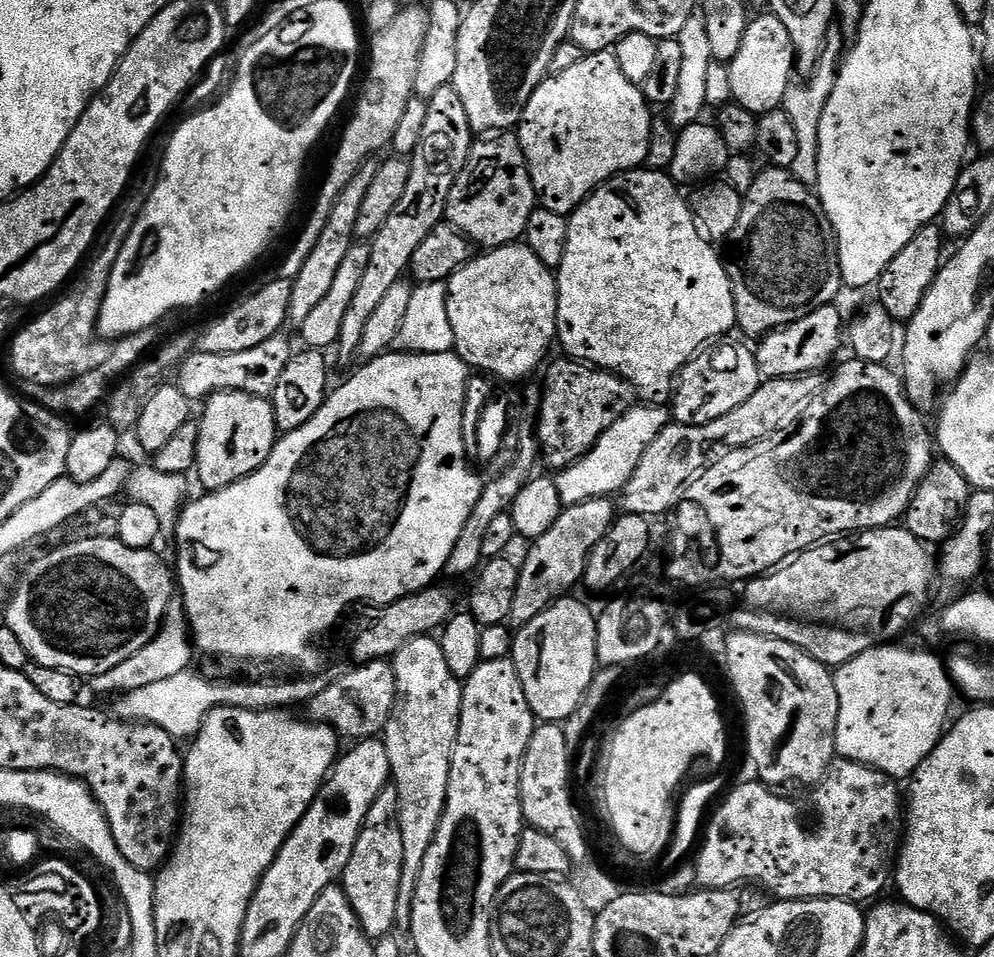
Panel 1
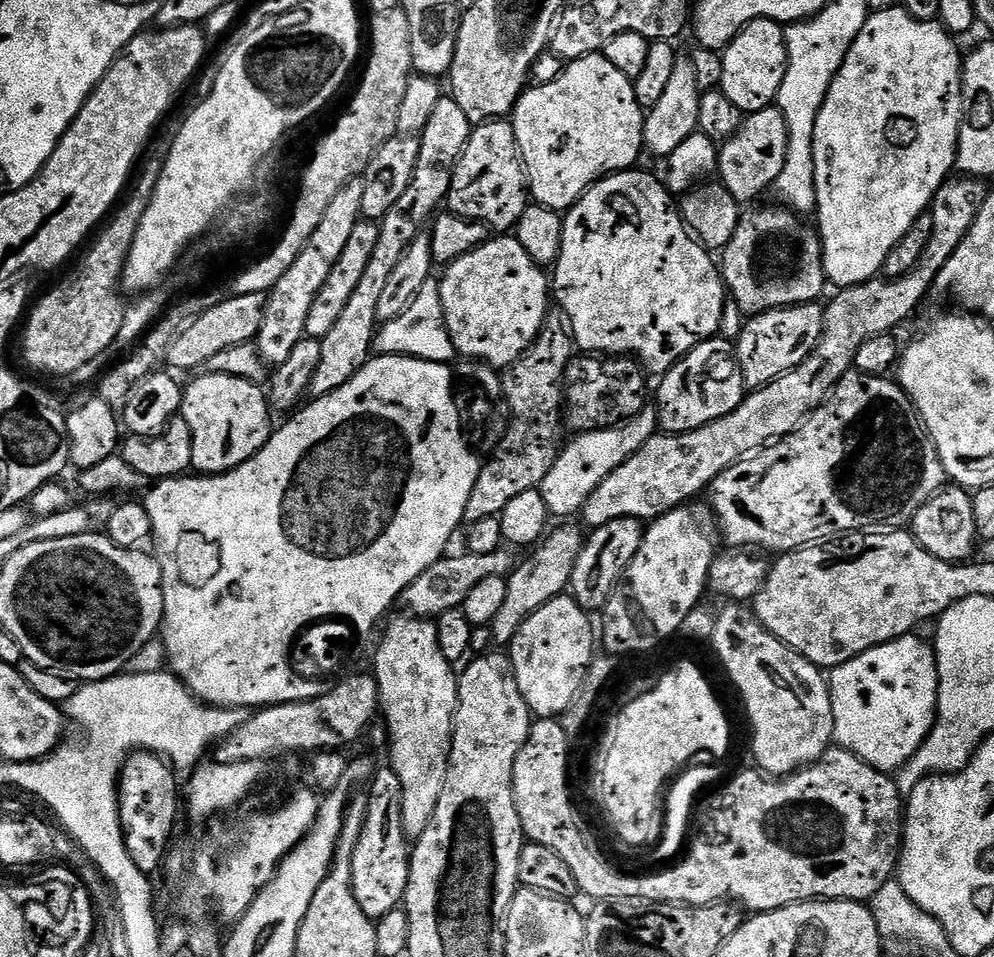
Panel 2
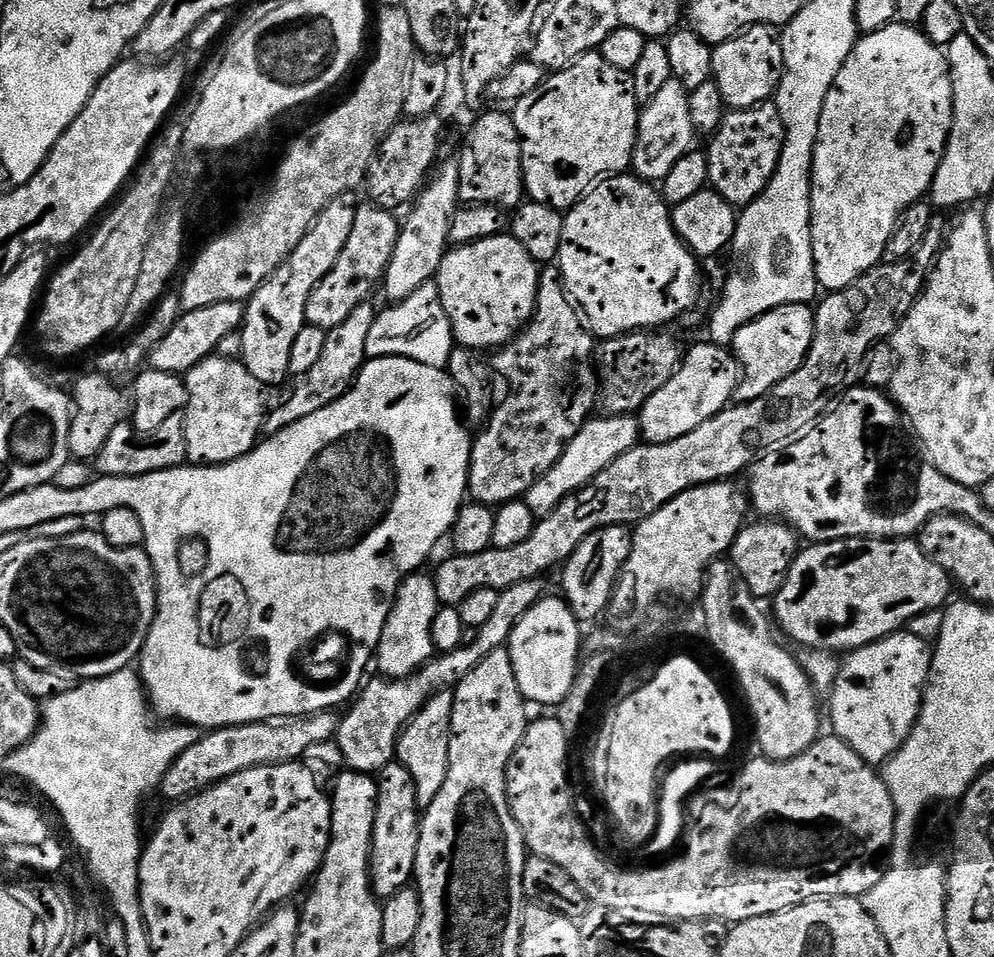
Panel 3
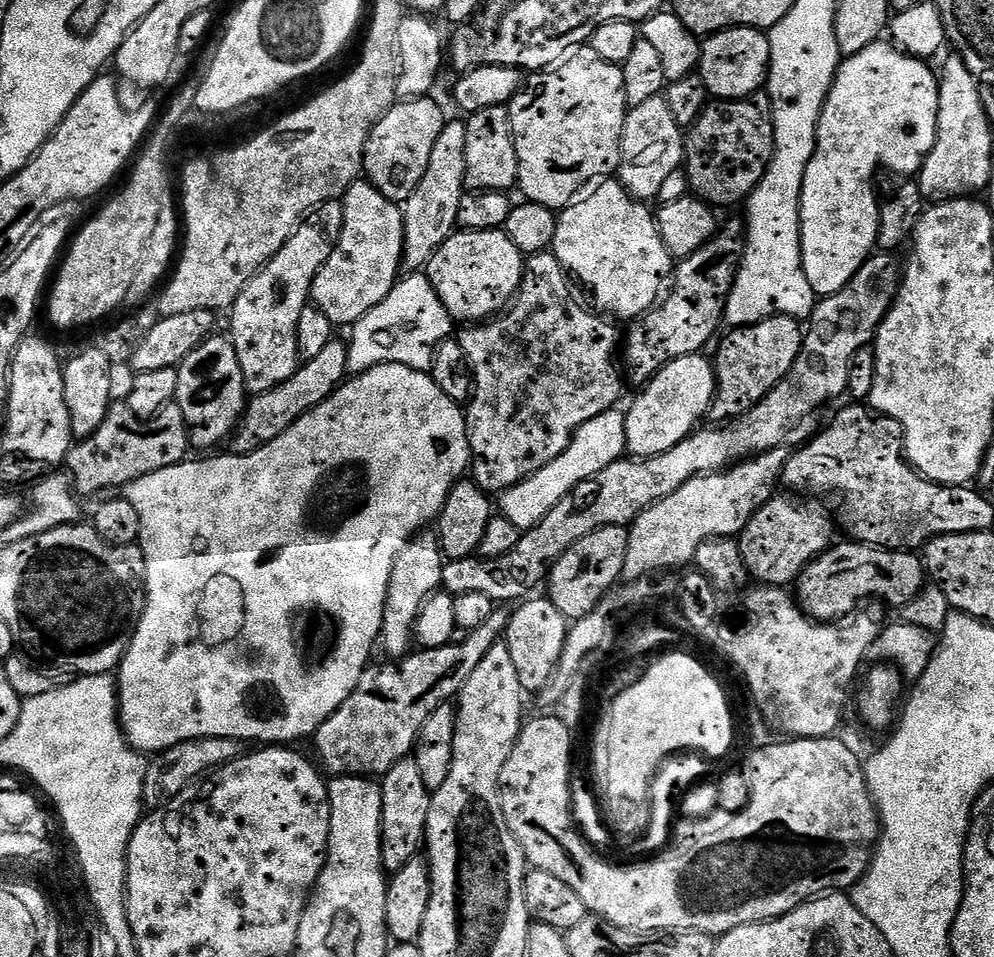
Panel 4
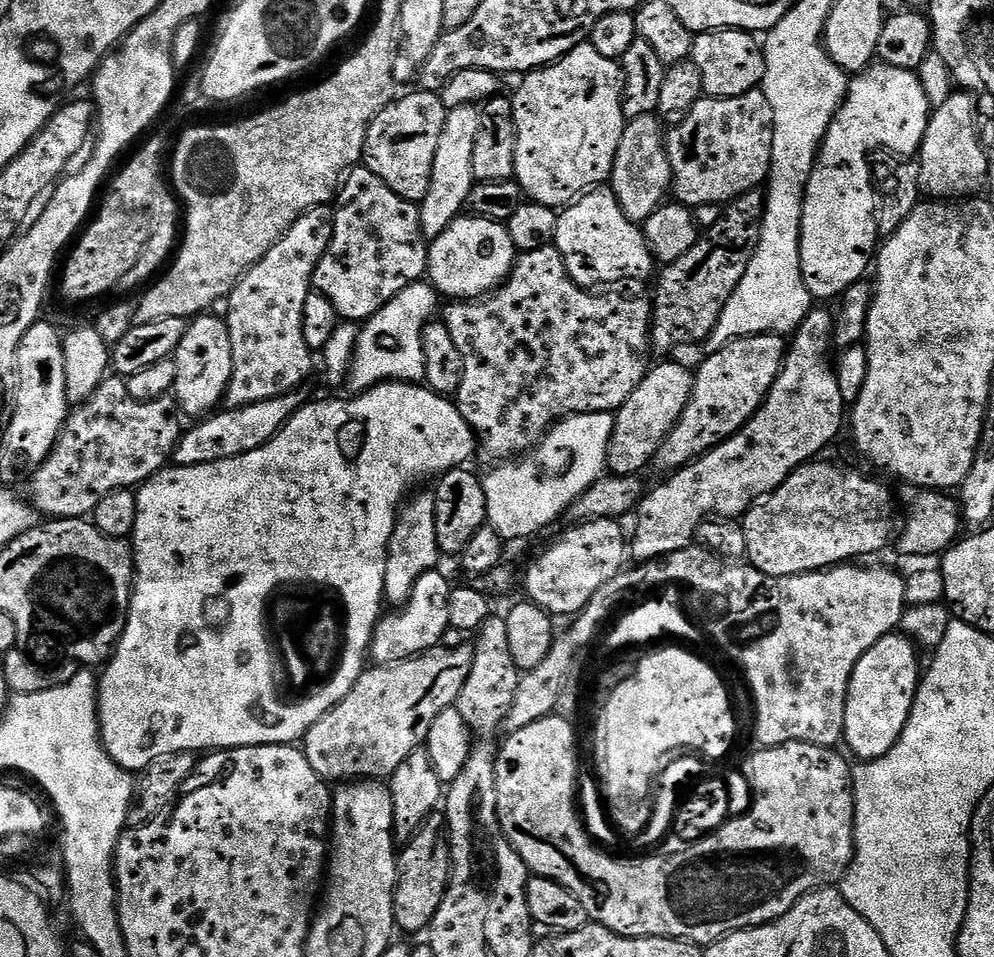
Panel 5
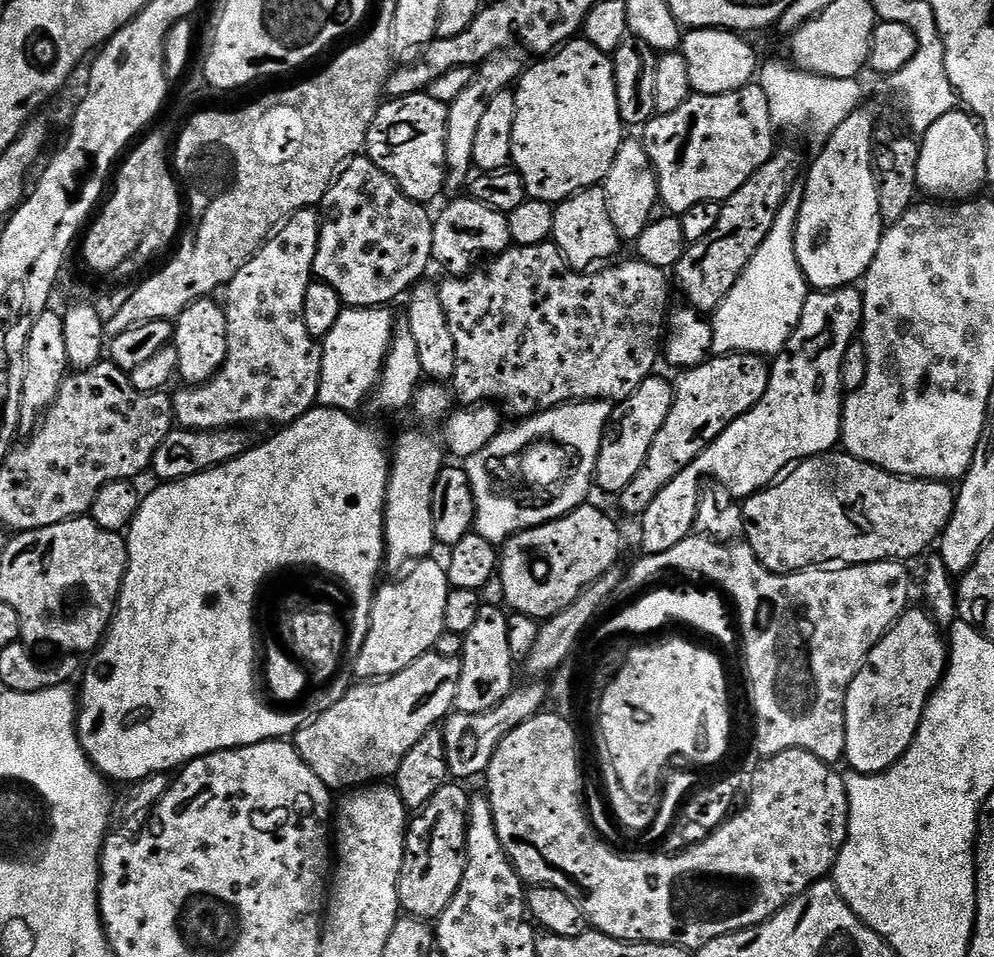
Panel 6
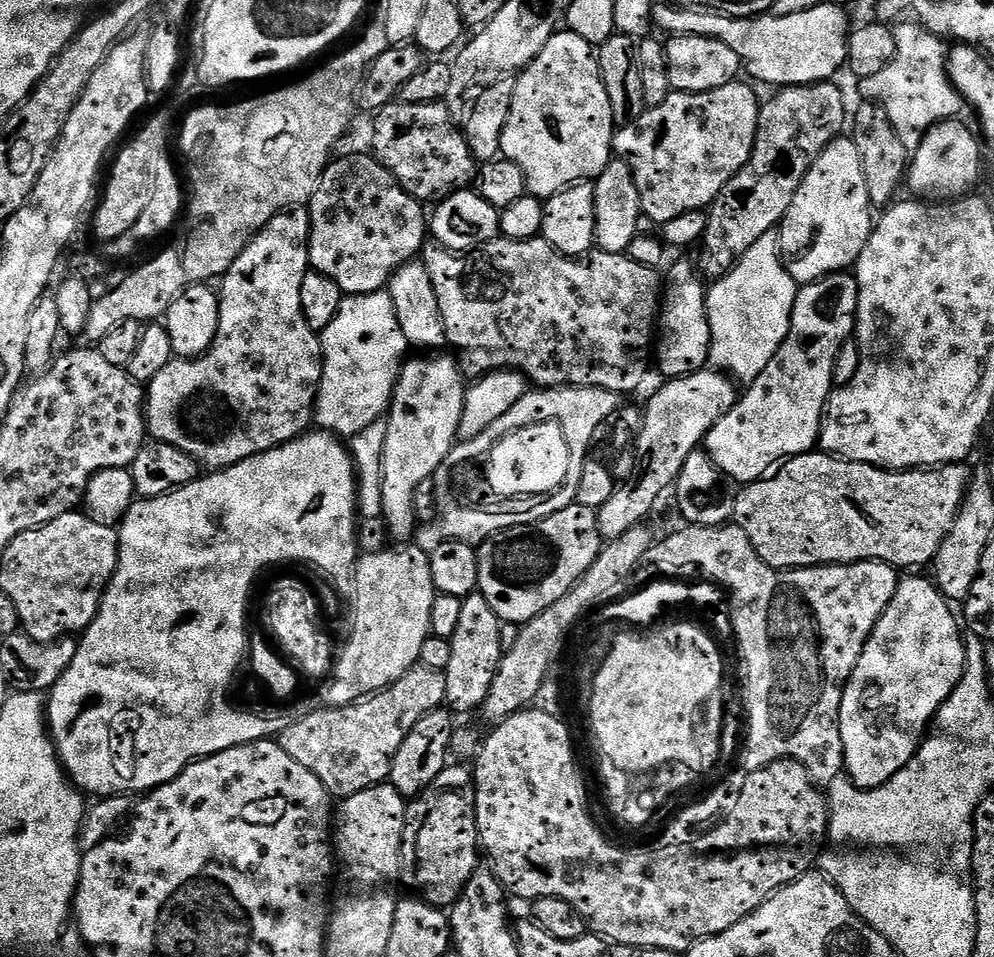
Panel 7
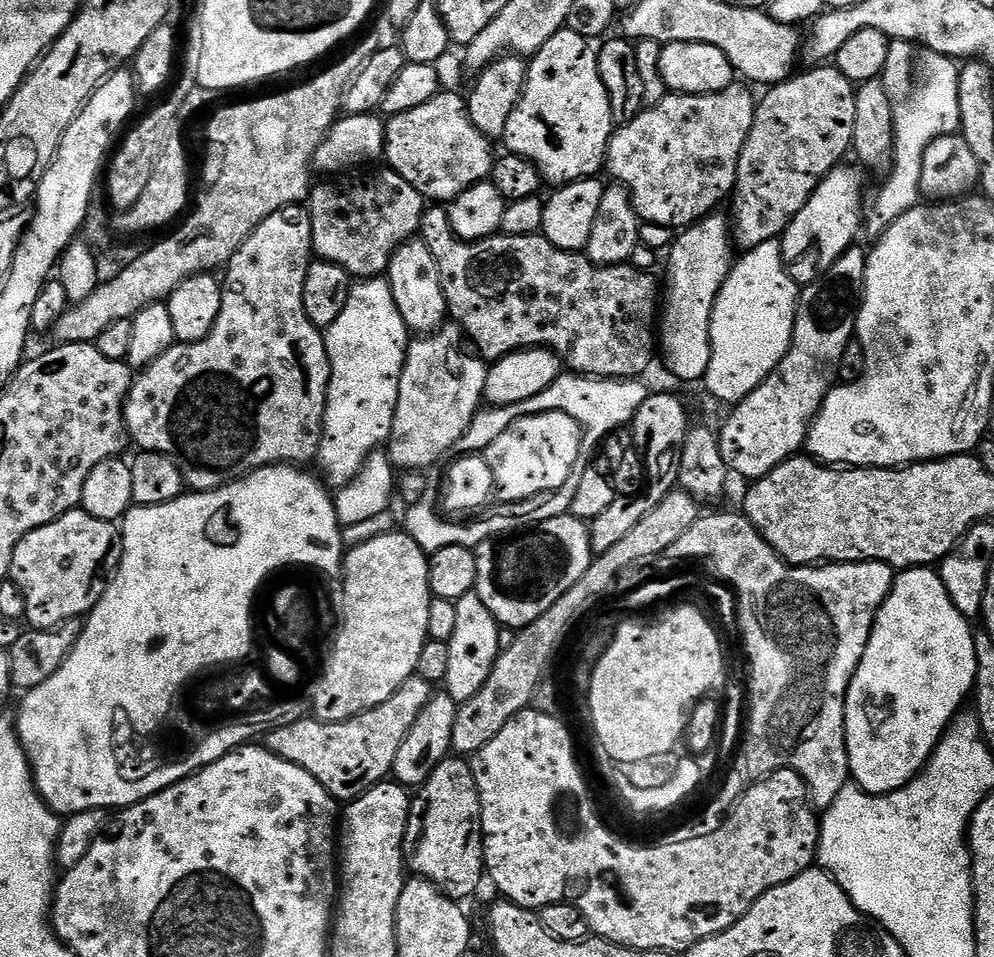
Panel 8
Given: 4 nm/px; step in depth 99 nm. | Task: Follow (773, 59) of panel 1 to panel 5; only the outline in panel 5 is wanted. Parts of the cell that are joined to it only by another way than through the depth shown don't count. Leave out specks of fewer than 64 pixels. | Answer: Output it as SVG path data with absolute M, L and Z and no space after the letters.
M721 30L701 32L692 41L690 59L702 70L702 86L709 97L741 96L764 82L764 50L751 32Z

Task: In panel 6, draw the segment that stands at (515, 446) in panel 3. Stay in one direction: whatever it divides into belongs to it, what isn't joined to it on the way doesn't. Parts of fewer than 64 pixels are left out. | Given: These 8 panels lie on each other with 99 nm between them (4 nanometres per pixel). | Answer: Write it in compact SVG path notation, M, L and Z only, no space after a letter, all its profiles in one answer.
M549 242L525 248L509 247L508 251L473 267L467 276L453 276L444 278L442 282L439 281L442 310L446 310L446 322L450 322L450 334L454 334L454 350L458 353L458 366L450 382L455 399L457 396L464 403L461 405L464 406L498 406L505 417L527 418L551 408L558 408L562 404L582 400L619 402L630 394L634 394L634 390L638 390L638 386L642 386L642 382L657 371L656 356L658 360L658 353L662 348L662 329L665 327L666 313L670 308L670 303L668 304L670 276L665 269L648 265L646 261L639 258L632 258L629 264L615 264L601 267L604 268L601 272L569 268L559 248L555 243Z

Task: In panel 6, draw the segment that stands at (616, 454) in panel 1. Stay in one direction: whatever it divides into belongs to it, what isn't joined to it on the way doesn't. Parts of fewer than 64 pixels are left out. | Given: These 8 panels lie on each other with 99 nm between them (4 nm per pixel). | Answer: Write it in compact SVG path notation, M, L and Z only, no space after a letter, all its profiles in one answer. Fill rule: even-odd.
M582 400L562 404L558 408L521 419L513 423L516 424L513 428L505 427L482 450L478 450L478 454L467 457L462 467L468 475L476 503L475 532L492 544L500 546L511 536L517 536L527 528L549 524L551 520L566 516L585 503L589 499L588 491L593 491L594 488L598 450L612 409L613 405L606 400ZM538 436L545 436L567 452L567 471L559 483L549 487L543 481L512 481L494 476L493 470L489 468L491 459L506 450L517 449L525 441Z

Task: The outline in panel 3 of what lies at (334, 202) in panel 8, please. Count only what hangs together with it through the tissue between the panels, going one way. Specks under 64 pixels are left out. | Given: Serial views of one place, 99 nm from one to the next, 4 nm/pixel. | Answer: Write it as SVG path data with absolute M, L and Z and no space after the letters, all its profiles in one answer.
M371 202L361 203L358 214L354 214L350 239L346 241L338 262L334 262L334 270L330 270L330 274L326 274L326 278L314 286L310 302L306 302L307 323L325 330L342 326L354 306L365 303L371 297L368 295L381 287L400 233L401 221L392 216L395 215L387 208L380 208Z

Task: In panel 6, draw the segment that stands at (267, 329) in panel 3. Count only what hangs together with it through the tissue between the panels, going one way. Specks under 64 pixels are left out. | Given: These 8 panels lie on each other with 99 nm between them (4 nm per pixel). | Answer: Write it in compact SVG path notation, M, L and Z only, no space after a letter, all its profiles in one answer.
M303 208L300 212L296 212L268 237L268 241L248 259L246 266L242 266L242 270L238 270L238 274L234 274L234 278L226 286L228 304L225 303L223 305L224 313L228 319L228 349L226 350L224 365L205 384L181 387L181 392L172 396L172 415L175 423L181 429L194 432L213 432L223 428L252 426L248 424L276 424L275 426L283 426L285 424L293 424L298 418L305 416L311 408L317 407L318 386L320 385L320 375L322 374L321 345L313 340L312 335L306 330L306 322L302 318L302 302L306 302L306 290L312 285L314 279L312 267L314 266L314 258L318 254L321 223L322 216L316 208Z

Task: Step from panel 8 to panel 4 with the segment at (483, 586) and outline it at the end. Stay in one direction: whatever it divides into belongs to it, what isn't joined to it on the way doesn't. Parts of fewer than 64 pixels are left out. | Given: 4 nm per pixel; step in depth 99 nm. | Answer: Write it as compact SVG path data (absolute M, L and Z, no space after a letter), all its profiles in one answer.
M627 527L599 528L586 534L586 538L582 538L574 547L566 550L566 554L556 559L546 581L547 599L558 606L558 610L562 610L569 622L581 620L586 614L590 614L590 610L597 608L600 599L616 587L623 577L627 549Z

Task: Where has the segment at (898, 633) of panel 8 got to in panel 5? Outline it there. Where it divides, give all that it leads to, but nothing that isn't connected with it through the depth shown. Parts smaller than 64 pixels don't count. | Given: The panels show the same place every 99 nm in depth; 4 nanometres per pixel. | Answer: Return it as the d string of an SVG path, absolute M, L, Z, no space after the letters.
M903 634L884 636L878 642L874 642L874 646L870 646L870 650L866 650L866 654L862 654L858 666L854 666L854 674L850 678L848 687L843 743L848 744L849 750L857 756L855 758L857 761L867 762L882 758L882 754L886 754L886 750L890 750L890 746L894 746L894 742L898 742L898 738L910 718L916 691L920 689L922 664L920 668L920 660L916 657L916 652L918 653L917 645L907 636Z

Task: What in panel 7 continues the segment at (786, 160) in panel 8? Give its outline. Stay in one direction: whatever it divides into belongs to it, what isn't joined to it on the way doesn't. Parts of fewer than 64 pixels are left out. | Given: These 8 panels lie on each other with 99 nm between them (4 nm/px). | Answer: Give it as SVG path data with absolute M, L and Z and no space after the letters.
M839 83L797 84L779 89L777 96L763 101L760 110L760 126L756 131L756 145L743 170L731 180L718 194L718 198L710 206L708 225L705 228L700 252L698 268L709 281L715 282L721 276L728 275L754 242L762 238L762 234L779 229L784 215L790 210L806 174L812 164L824 153L824 147L834 140L841 139L844 128L844 96L840 93Z

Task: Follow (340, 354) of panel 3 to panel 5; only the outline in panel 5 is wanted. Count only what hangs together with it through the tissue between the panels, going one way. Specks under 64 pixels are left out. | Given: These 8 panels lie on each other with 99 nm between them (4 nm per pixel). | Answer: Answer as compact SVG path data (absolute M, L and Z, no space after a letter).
M299 391L288 392L285 396L278 398L270 398L266 402L254 402L250 406L242 406L241 408L225 407L223 410L217 410L207 418L201 419L192 429L185 431L180 438L180 447L176 449L176 453L171 458L171 463L177 468L185 468L186 466L202 466L210 462L222 462L226 458L238 458L242 454L250 454L250 450L258 450L258 446L262 446L266 442L270 442L276 435L284 429L287 422L296 411L302 407L301 393Z

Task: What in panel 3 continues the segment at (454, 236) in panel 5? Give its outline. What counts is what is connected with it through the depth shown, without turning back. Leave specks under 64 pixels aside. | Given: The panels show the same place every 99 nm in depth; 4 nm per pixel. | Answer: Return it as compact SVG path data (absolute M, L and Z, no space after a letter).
M510 234L491 236L477 244L453 247L442 258L442 266L435 278L438 294L442 298L442 310L446 310L446 318L450 318L453 341L461 348L477 350L495 350L509 344L536 313L541 271L541 265L526 254L522 242Z

